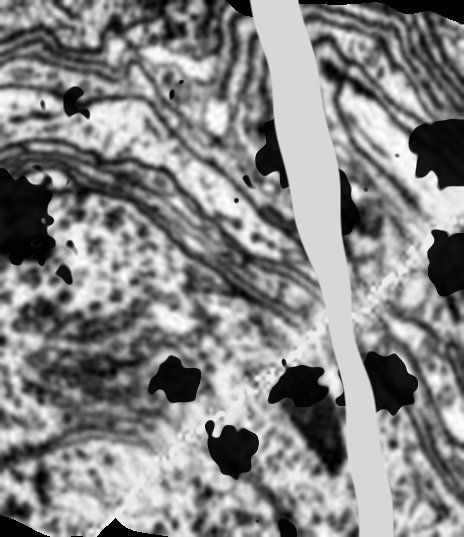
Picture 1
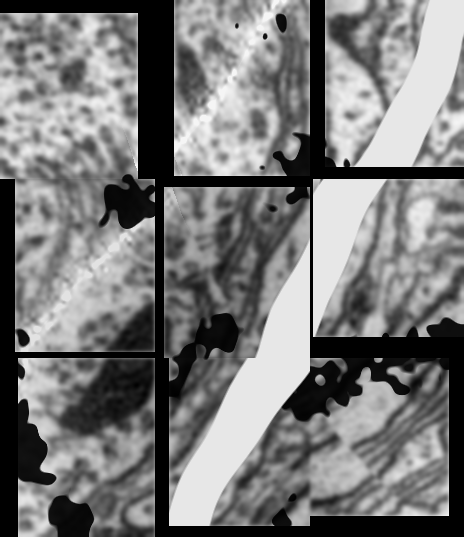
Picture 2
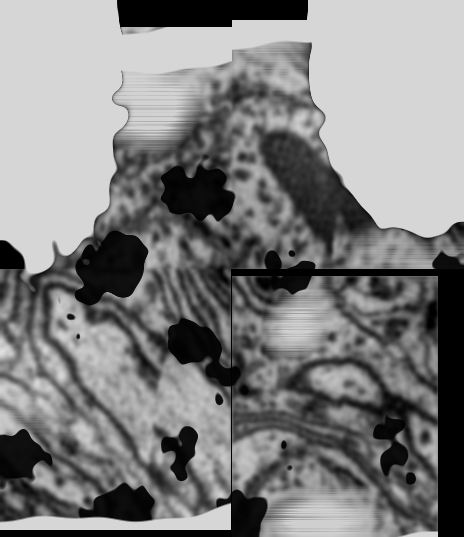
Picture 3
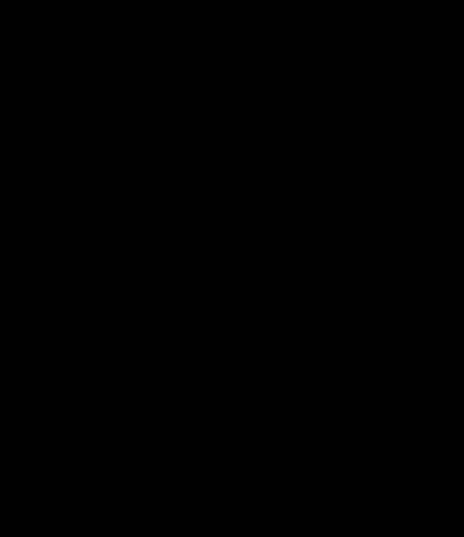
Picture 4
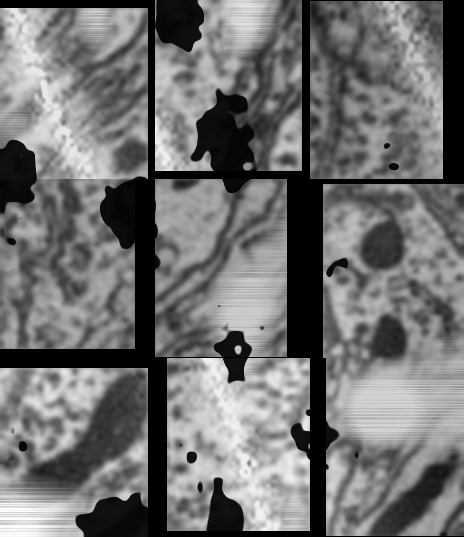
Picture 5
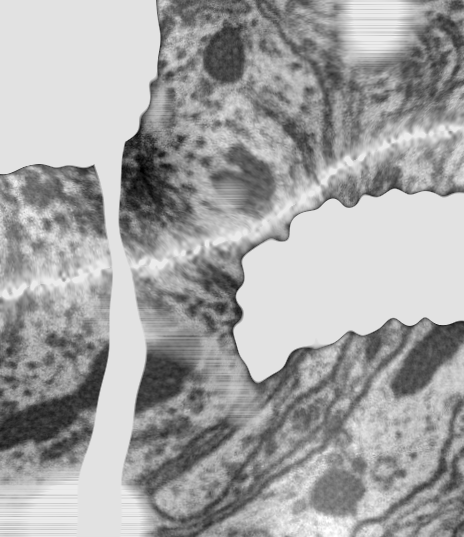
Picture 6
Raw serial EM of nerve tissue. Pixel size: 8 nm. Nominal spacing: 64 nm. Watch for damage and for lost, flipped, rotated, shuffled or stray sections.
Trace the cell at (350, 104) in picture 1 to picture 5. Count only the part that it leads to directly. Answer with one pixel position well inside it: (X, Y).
(191, 201)

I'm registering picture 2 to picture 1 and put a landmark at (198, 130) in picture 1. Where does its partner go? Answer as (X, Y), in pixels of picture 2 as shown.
(402, 201)

